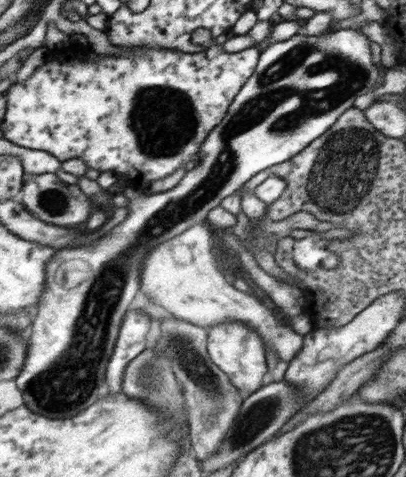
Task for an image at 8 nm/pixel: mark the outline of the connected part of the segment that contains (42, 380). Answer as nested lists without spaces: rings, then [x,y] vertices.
[[[339,29],[317,36],[305,36],[299,31],[289,40],[267,46],[258,56],[255,72],[234,96],[226,115],[203,139],[197,164],[187,168],[178,184],[157,193],[126,187],[122,195],[127,199],[127,215],[121,223],[91,245],[58,250],[47,266],[47,290],[32,324],[27,360],[16,380],[25,405],[41,416],[65,420],[109,396],[107,367],[114,355],[127,306],[139,289],[141,258],[145,258],[153,246],[181,235],[205,219],[211,208],[219,206],[225,196],[233,194],[253,174],[295,156],[323,134],[345,110],[352,108],[358,96],[367,94],[385,70],[379,72],[371,62],[366,38],[359,29]]]

